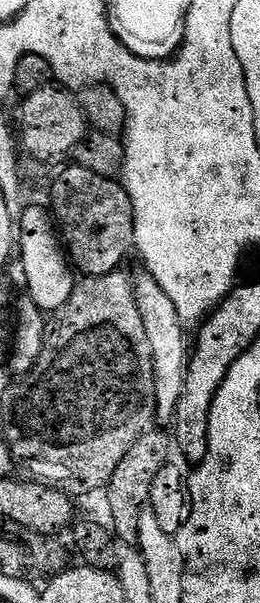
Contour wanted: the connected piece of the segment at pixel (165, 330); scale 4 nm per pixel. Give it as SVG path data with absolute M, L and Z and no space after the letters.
M140 272L134 275L135 299L137 308L141 312L141 320L145 324L145 332L149 336L149 348L153 352L155 414L158 423L170 423L176 412L177 402L180 400L184 388L184 376L187 371L189 348L185 346L184 323L177 316L172 300L166 296L157 280L149 273Z

